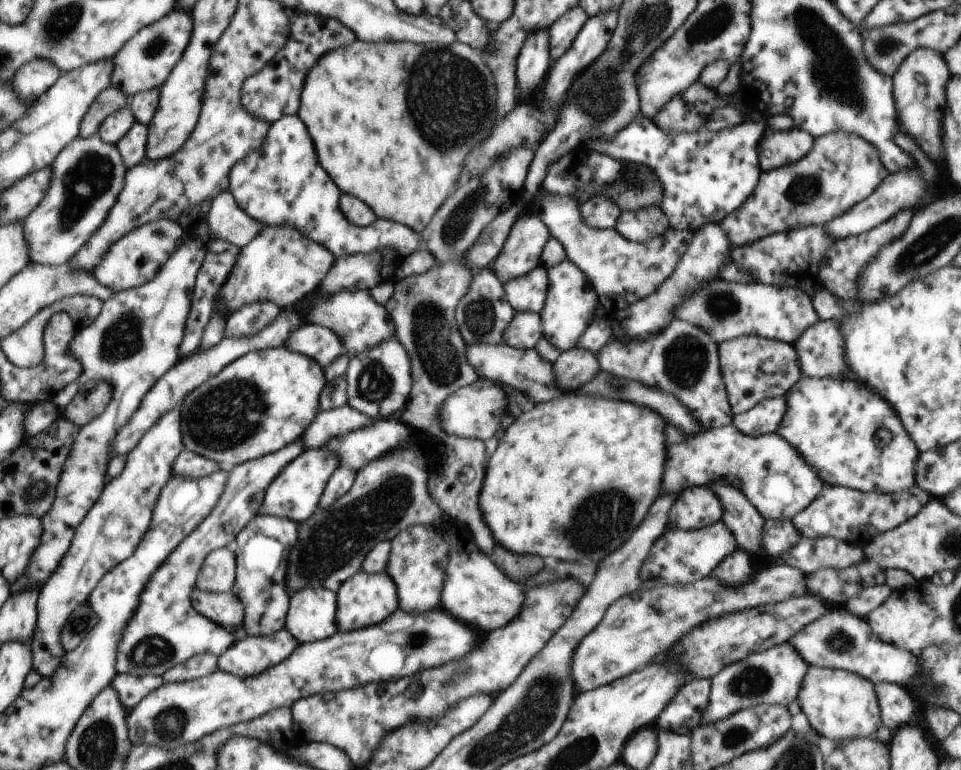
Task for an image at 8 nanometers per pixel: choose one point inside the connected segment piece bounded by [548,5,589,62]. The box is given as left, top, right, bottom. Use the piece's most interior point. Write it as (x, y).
(563, 32)

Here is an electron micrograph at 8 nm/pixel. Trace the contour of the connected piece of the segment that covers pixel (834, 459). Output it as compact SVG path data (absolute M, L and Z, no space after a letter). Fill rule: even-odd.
M803 377L786 395L786 412L777 434L788 440L829 486L861 492L899 492L915 486L920 453L894 410L874 390L852 378ZM884 430L892 439L878 446L876 434Z

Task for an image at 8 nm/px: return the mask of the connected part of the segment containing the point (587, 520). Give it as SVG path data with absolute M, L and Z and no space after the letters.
M566 392L562 394L562 398L556 398L546 404L538 404L532 410L520 414L514 420L514 424L510 424L504 430L504 434L498 438L498 446L488 460L484 484L482 484L480 498L478 498L482 518L484 518L486 526L490 528L494 540L510 552L537 555L543 558L554 557L560 561L572 563L580 563L580 560L584 560L584 558L598 562L598 560L602 560L602 556L610 554L606 550L616 550L620 544L624 544L632 536L632 532L644 520L654 498L658 496L658 488L662 484L664 462L666 462L666 446L664 444L666 444L666 422L650 408L621 399L608 400L608 398L594 398L588 394Z

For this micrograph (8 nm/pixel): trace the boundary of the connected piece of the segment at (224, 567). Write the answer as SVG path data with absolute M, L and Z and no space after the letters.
M228 547L210 552L199 574L197 575L196 587L199 590L210 593L228 593L235 584L236 554Z

